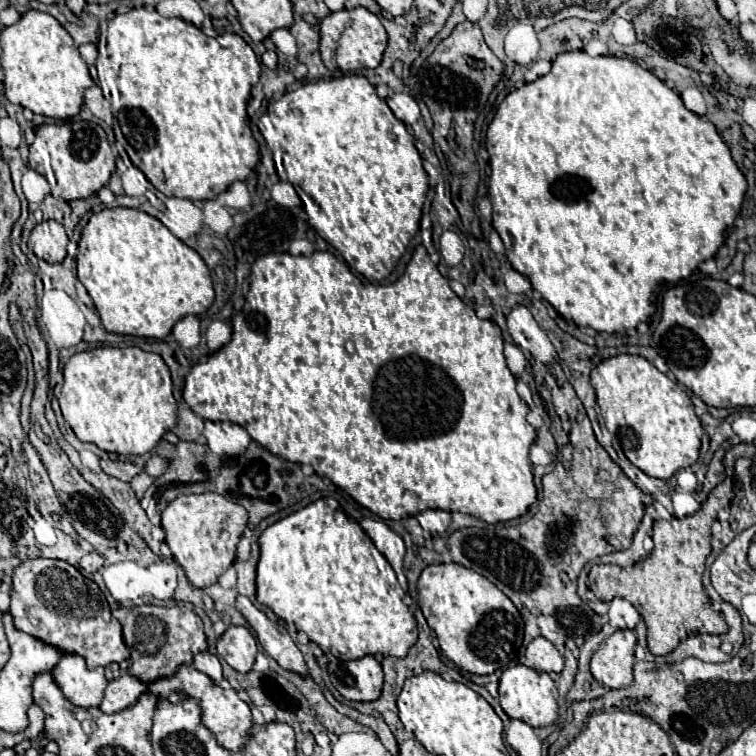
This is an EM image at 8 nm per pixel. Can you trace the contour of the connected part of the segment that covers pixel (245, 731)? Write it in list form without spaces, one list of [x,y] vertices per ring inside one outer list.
[[[181,663],[179,669],[169,675],[169,677],[163,677],[163,679],[157,679],[153,683],[149,683],[149,691],[159,697],[159,699],[165,699],[169,703],[179,703],[187,697],[191,699],[197,699],[199,701],[199,707],[201,707],[201,721],[203,725],[215,735],[217,743],[233,753],[241,751],[249,737],[251,737],[251,727],[253,727],[253,715],[251,715],[251,703],[249,701],[243,701],[235,689],[223,689],[221,685],[213,683],[211,677],[187,663]]]

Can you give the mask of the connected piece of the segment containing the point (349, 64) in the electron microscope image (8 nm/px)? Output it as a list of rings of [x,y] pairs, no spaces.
[[[355,7],[355,9],[343,9],[329,13],[321,25],[319,25],[319,35],[321,35],[321,59],[327,69],[343,71],[343,73],[353,73],[363,67],[377,67],[383,51],[387,47],[387,33],[371,11],[365,7]]]

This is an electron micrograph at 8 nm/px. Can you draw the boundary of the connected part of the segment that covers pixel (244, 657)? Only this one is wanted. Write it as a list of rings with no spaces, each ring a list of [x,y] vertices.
[[[231,625],[217,641],[217,653],[223,657],[235,671],[251,671],[257,655],[257,641],[247,627]]]

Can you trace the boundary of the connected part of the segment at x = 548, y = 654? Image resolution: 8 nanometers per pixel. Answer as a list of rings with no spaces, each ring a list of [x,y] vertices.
[[[537,637],[527,645],[525,651],[525,665],[535,669],[535,671],[547,671],[547,673],[561,673],[563,669],[563,657],[561,653],[555,649],[555,645],[551,641],[547,641],[545,637]]]

